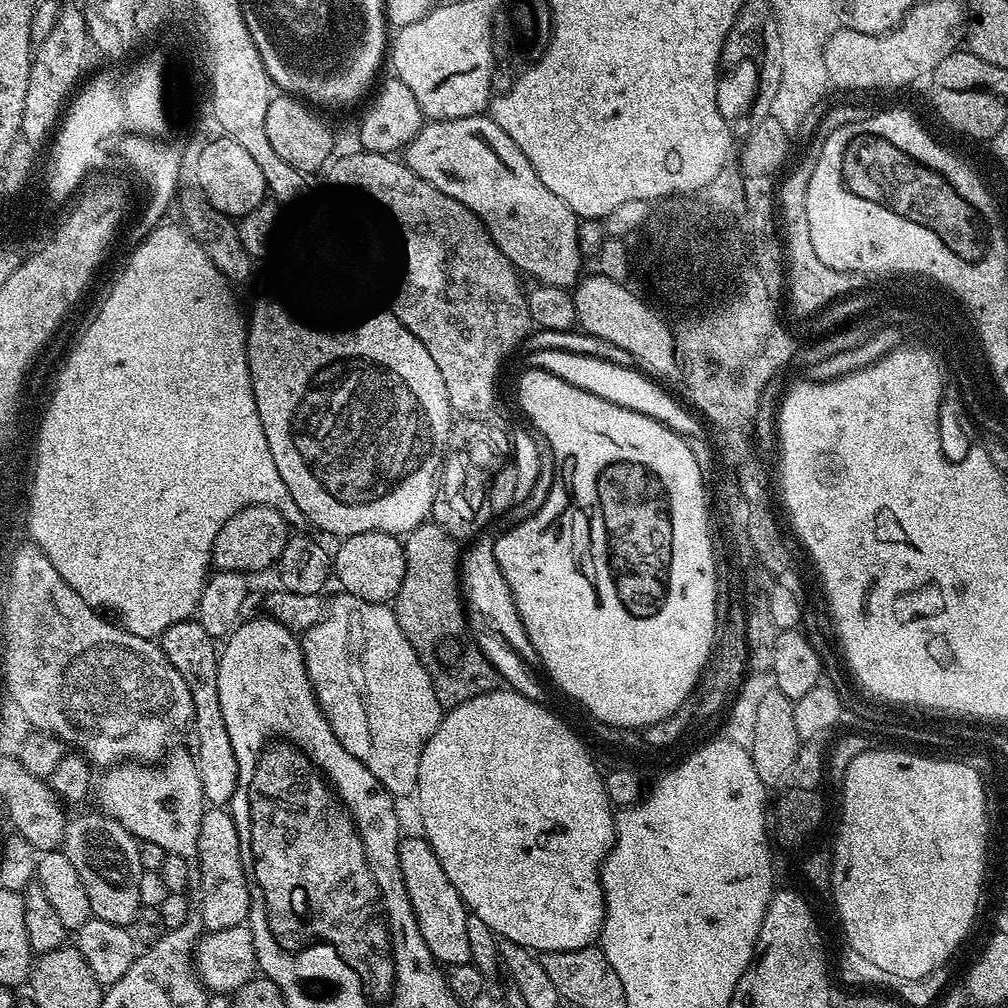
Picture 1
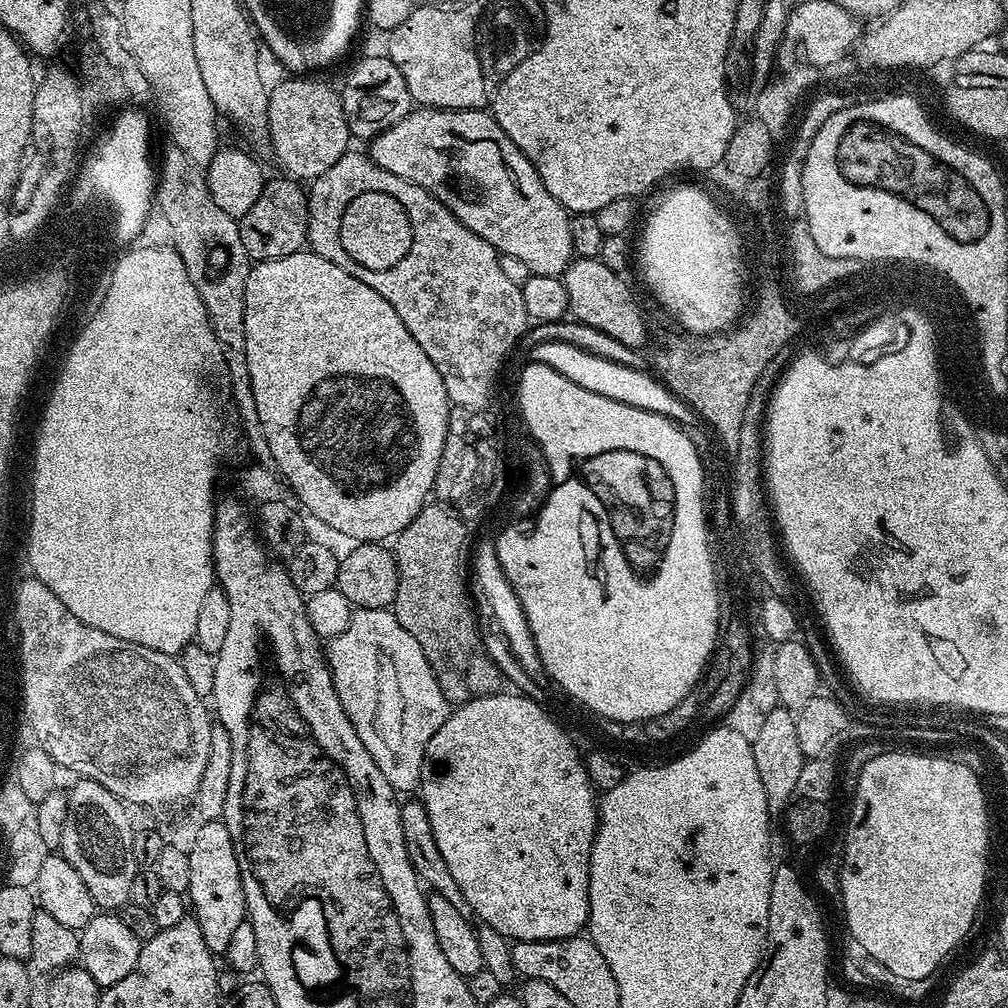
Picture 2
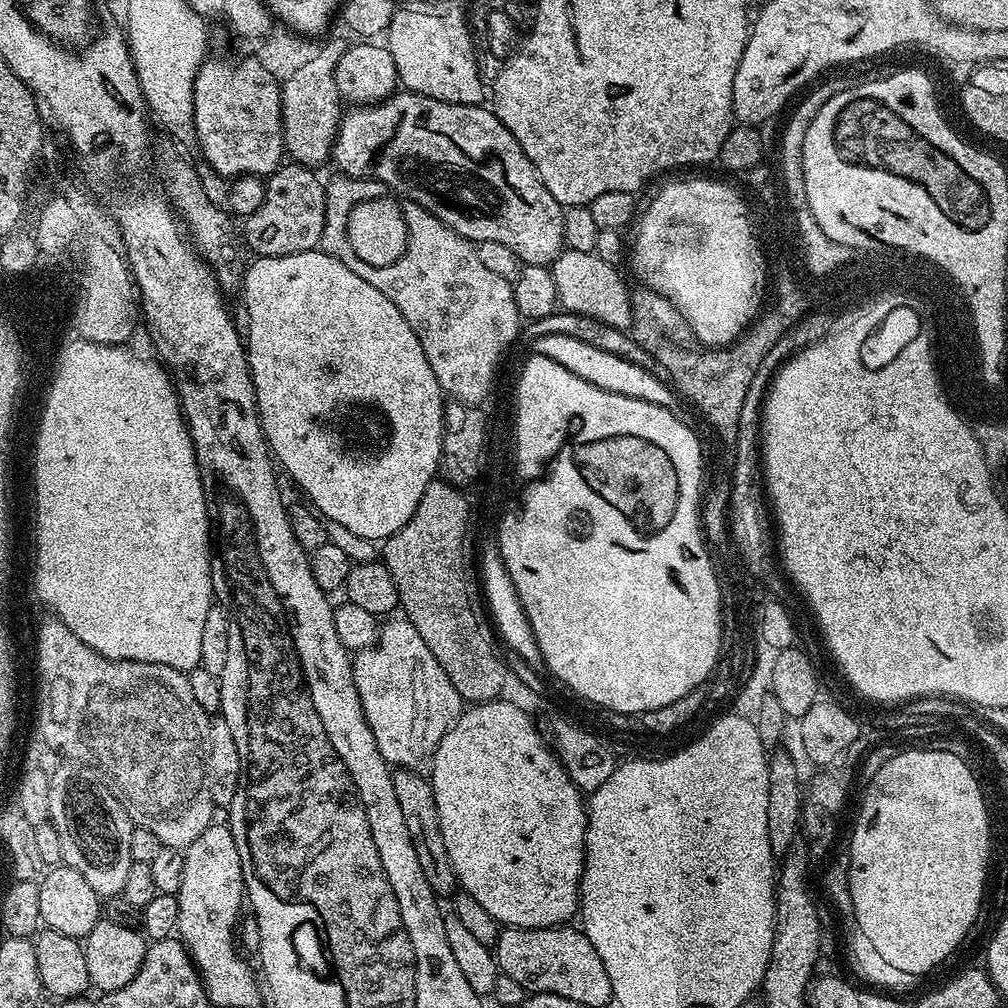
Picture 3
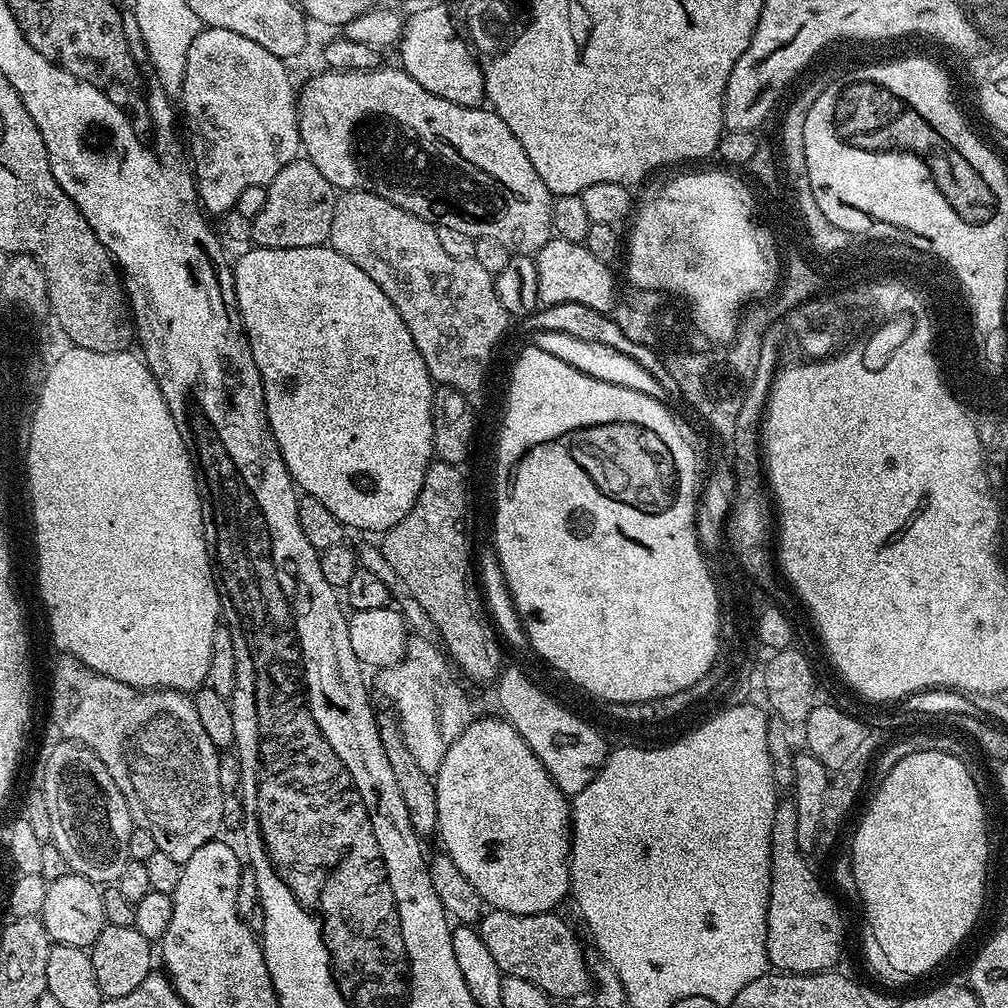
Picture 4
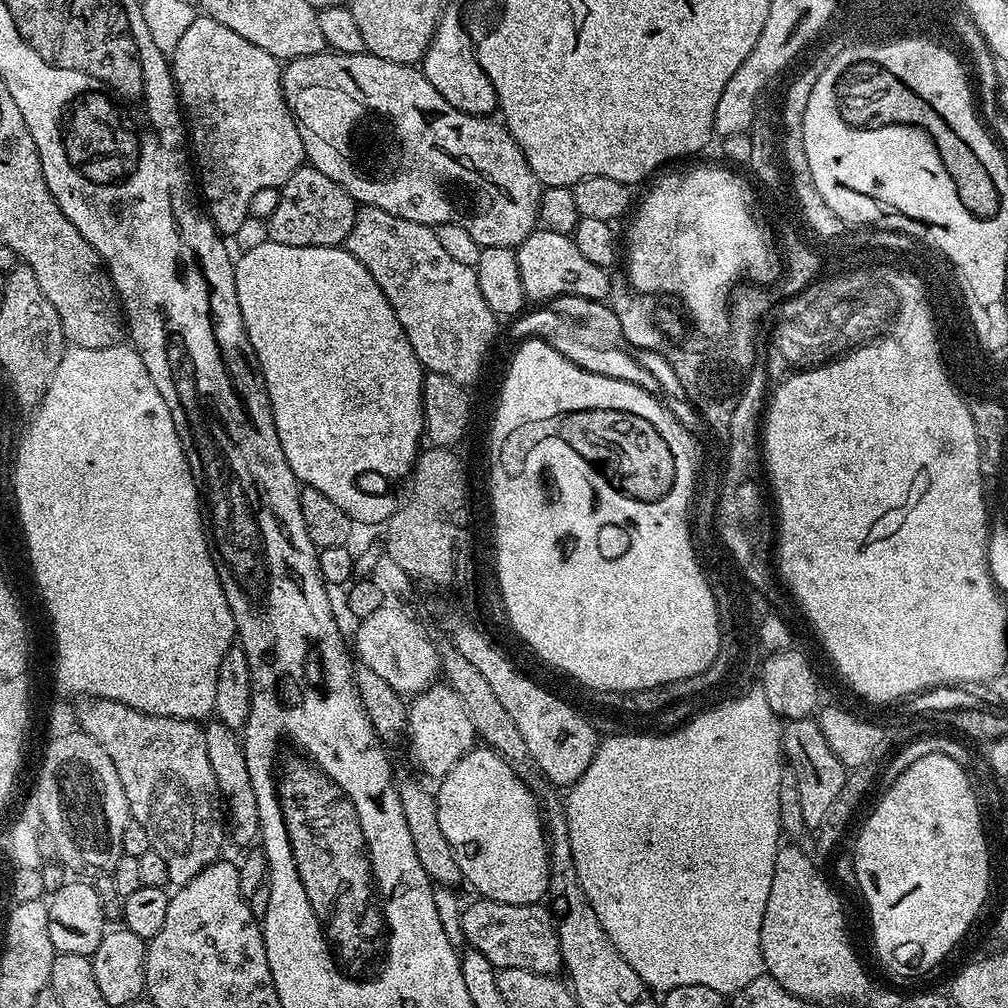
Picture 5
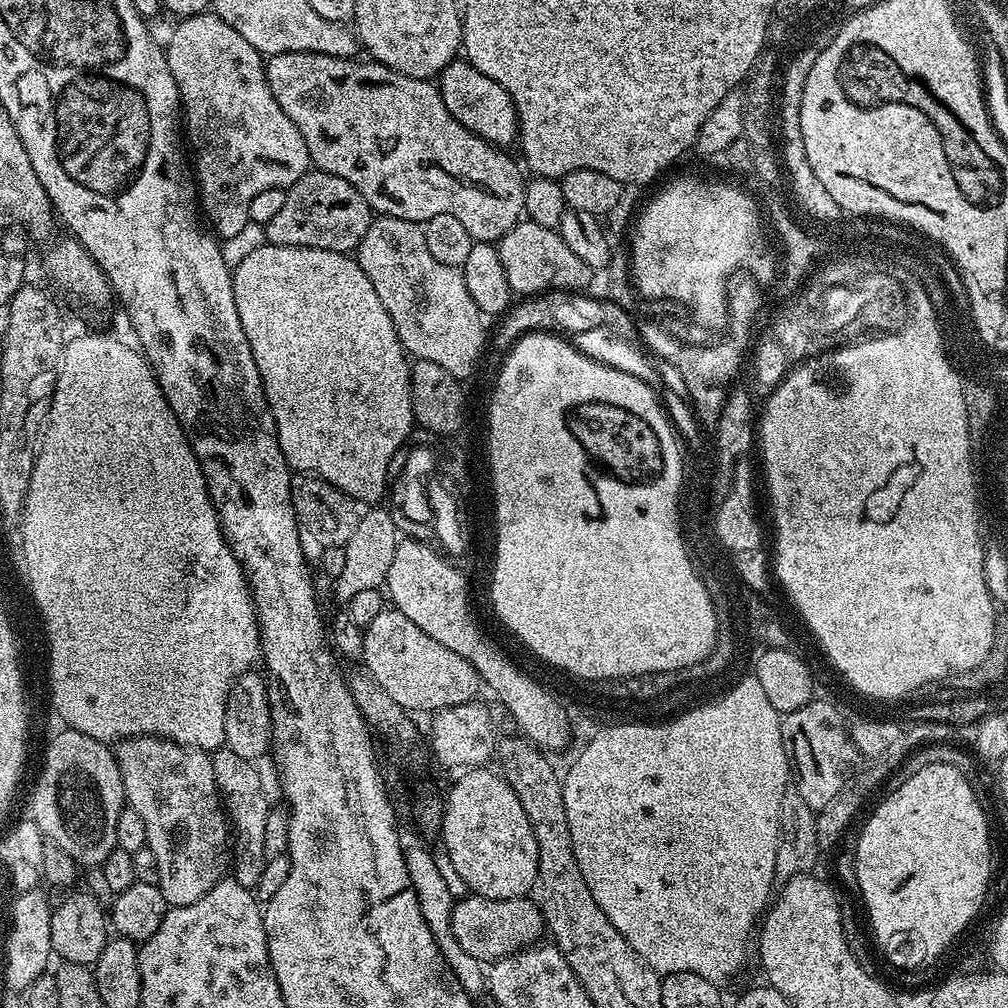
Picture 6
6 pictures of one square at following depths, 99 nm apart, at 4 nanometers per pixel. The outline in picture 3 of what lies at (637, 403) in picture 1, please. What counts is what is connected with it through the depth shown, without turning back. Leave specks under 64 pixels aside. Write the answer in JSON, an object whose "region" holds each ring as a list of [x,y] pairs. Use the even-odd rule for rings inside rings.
{"region":[[[550,334],[550,338],[538,338],[530,346],[531,351],[537,356],[545,356],[558,366],[570,370],[578,378],[590,382],[607,392],[620,394],[626,398],[638,398],[641,403],[659,402],[663,406],[677,406],[678,396],[664,380],[654,378],[654,374],[646,374],[638,366],[631,362],[625,362],[622,358],[614,358],[611,354],[605,354],[594,347],[586,346],[586,342],[578,342],[578,338],[565,338],[558,334]]]}

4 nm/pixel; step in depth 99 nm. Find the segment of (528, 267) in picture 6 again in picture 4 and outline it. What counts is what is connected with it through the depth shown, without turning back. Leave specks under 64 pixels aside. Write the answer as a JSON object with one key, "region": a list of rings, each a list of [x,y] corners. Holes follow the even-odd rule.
{"region":[[[553,238],[535,253],[534,259],[538,270],[538,298],[541,305],[578,302],[582,306],[590,306],[590,310],[605,314],[615,309],[618,291],[616,292],[616,280],[612,277],[613,269],[598,262],[598,258],[594,258],[594,254],[590,254],[590,250],[583,244]]]}

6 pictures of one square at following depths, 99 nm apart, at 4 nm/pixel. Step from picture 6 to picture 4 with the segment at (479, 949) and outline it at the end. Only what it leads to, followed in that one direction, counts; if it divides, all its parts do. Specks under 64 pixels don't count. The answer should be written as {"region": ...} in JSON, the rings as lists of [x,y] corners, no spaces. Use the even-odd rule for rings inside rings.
{"region":[[[495,910],[485,911],[478,923],[486,950],[498,962],[498,970],[505,976],[526,978],[534,982],[550,998],[576,1000],[593,991],[594,972],[588,968],[584,948],[576,932],[556,912],[542,914],[510,914]]]}

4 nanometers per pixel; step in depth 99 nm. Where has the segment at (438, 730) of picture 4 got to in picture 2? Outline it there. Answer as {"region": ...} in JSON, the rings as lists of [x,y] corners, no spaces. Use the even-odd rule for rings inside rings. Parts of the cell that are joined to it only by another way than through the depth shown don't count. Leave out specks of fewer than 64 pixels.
{"region":[[[356,608],[350,618],[350,626],[327,641],[326,659],[332,670],[338,702],[342,702],[342,710],[346,710],[354,730],[358,730],[362,746],[370,750],[370,758],[374,758],[378,770],[382,770],[386,782],[390,782],[397,793],[415,793],[424,774],[426,746],[442,722],[446,722],[450,711],[442,686],[438,686],[438,678],[434,678],[430,662],[426,662],[426,654],[422,654],[422,646],[418,646],[410,630],[398,622],[395,612],[387,608]]]}

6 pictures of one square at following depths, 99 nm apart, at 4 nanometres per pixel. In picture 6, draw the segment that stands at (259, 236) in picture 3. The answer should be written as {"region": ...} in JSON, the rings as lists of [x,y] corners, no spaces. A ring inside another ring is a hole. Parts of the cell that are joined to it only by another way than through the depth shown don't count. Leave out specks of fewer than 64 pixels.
{"region":[[[309,170],[287,189],[282,210],[263,227],[267,243],[270,244],[352,254],[362,242],[373,219],[374,213],[366,198],[362,198],[362,194],[358,194],[358,190],[354,190],[346,178]]]}

